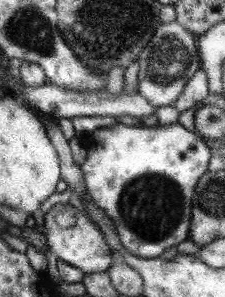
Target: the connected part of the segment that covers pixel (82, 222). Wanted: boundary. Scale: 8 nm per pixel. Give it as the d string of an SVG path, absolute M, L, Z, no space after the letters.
M68 204L52 206L43 215L43 229L50 253L60 261L71 264L84 273L102 273L110 269L111 262L114 260L110 257L111 249L104 239L103 232L82 211Z

